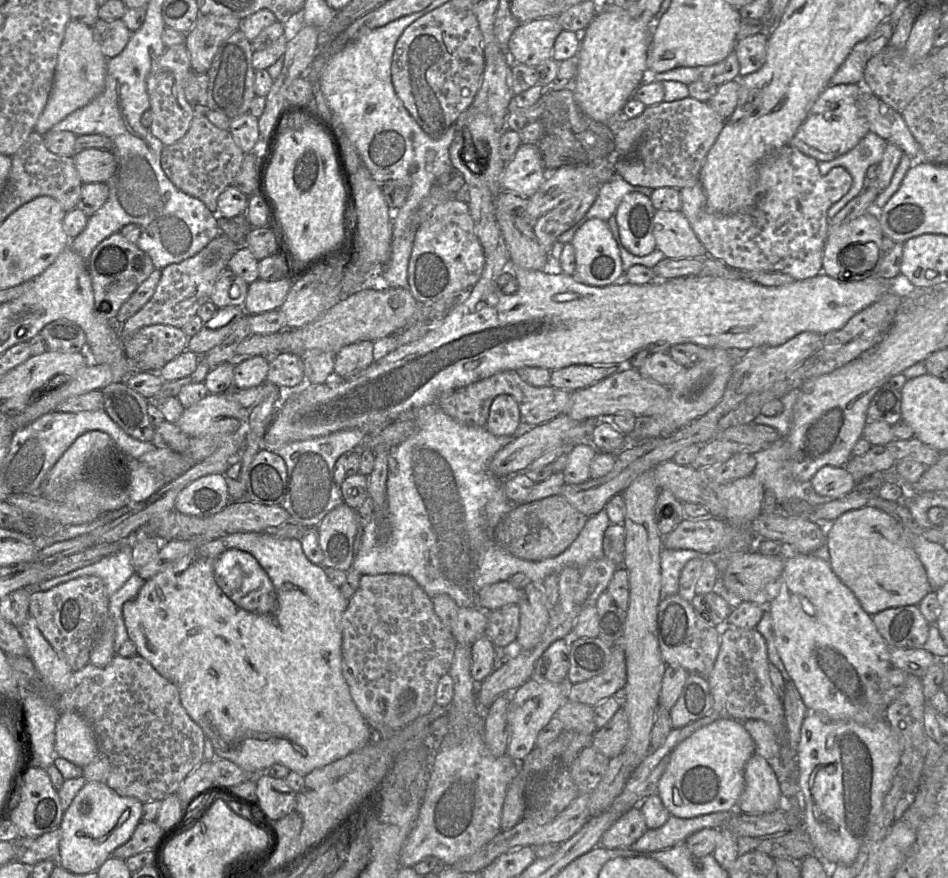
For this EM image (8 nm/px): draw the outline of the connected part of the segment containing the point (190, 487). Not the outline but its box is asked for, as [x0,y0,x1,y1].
[175,474,230,516]

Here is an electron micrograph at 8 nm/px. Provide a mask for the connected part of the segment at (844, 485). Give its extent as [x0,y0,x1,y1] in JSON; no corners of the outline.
[810,465,857,499]

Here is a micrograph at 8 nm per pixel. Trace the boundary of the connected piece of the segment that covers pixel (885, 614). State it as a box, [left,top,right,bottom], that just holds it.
[872,605,931,648]

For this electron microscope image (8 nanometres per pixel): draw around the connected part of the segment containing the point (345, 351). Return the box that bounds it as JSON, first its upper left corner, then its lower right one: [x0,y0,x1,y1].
[334,340,374,377]

